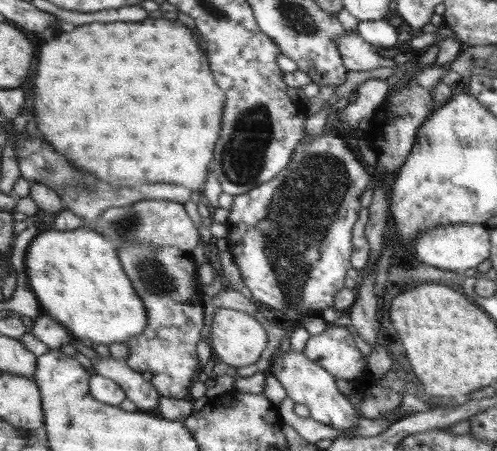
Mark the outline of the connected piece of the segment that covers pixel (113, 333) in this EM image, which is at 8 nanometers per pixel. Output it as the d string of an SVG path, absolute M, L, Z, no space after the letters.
M86 227L70 231L62 231L58 229L44 230L40 235L38 235L38 237L36 237L36 239L34 239L34 242L30 245L30 249L28 249L26 257L28 273L31 280L31 286L35 290L39 302L42 304L45 313L58 318L58 320L60 320L71 331L76 339L89 339L94 343L101 343L104 345L111 344L112 342L123 344L124 342L129 341L130 338L141 335L147 326L148 319L146 319L145 306L141 302L141 299L138 298L138 294L134 292L134 288L130 286L130 274L125 273L126 266L122 266L122 258L118 258L116 254L117 252L112 248L112 244L102 236L102 231L98 231L96 228L86 229Z

